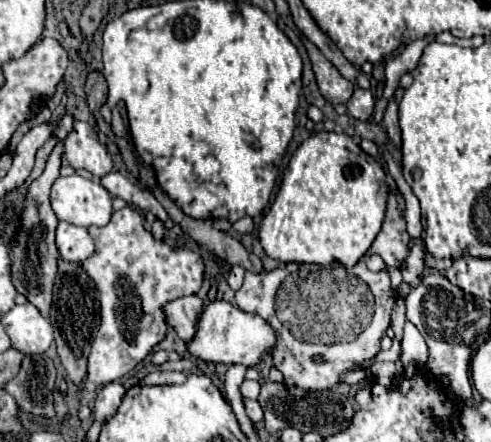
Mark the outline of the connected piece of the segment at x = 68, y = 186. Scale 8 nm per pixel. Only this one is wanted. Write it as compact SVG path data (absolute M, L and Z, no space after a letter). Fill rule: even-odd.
M80 175L58 177L52 185L50 203L60 221L80 227L102 227L112 215L110 193L98 181Z

